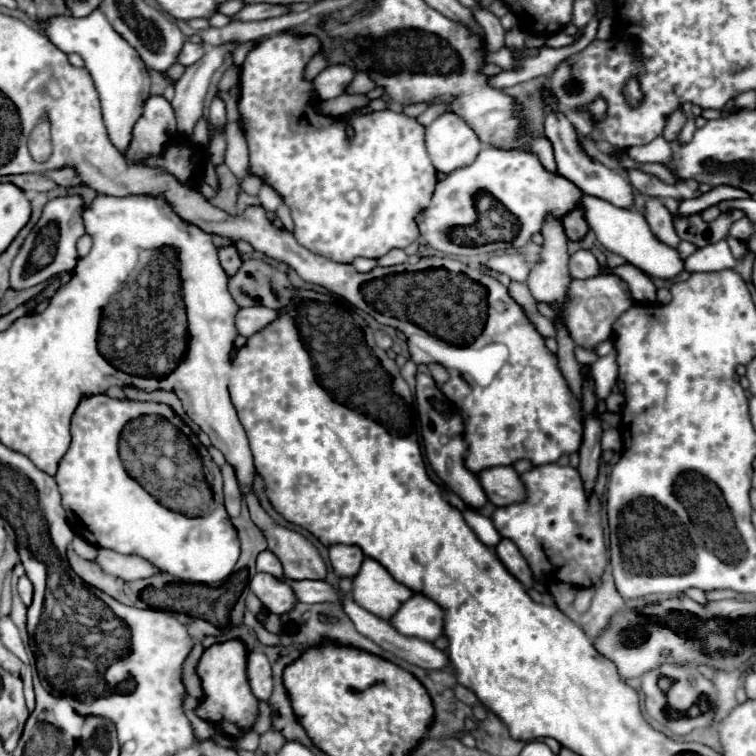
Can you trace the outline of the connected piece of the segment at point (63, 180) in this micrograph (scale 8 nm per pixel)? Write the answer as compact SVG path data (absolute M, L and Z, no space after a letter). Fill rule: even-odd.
M47 171L45 177L57 181L59 185L77 185L77 175L71 179L71 173L69 171Z

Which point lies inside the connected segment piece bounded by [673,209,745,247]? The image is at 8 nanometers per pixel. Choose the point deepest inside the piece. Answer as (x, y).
(694, 229)

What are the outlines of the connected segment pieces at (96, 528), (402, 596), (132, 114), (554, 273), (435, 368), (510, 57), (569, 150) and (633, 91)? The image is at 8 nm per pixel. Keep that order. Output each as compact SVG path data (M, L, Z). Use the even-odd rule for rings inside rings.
M109 395L83 397L71 419L71 445L59 461L55 481L59 485L61 503L67 513L71 529L85 541L113 549L123 555L139 555L155 565L161 573L173 575L181 581L217 585L223 583L239 555L239 535L227 517L223 503L223 479L215 468L210 485L215 494L216 508L209 517L185 517L159 505L137 481L133 481L119 459L119 433L127 421L145 413L157 413L169 419L179 429L189 429L185 421L163 403L113 399Z
M365 557L359 573L353 577L351 595L353 601L369 613L389 619L389 615L393 615L393 611L397 611L397 607L401 607L401 603L413 593L397 583L381 563Z
M99 9L83 19L75 19L67 15L57 15L47 21L39 21L37 17L33 19L47 33L49 41L55 47L59 47L61 51L75 51L83 57L85 69L91 73L99 93L107 135L111 143L119 149L119 153L125 155L133 139L131 135L133 125L137 123L137 117L141 117L141 109L145 105L145 99L149 97L149 85L151 85L149 71L145 63L139 59L137 51L133 51L133 47L129 47L129 43L125 43L125 39L121 39L117 31L113 31L111 23L105 19L105 15Z
M547 215L541 227L541 235L543 251L539 255L539 261L531 269L527 287L537 301L547 301L555 309L559 309L557 303L565 299L565 287L571 279L567 269L567 235L563 231L561 219Z
M431 363L431 365L429 365L429 375L435 379L435 383L437 383L437 385L443 385L443 383L449 379L447 369L445 369L445 367L441 367L439 363Z
M505 47L505 51L497 51L497 55L489 55L489 51L487 51L487 61L499 65L499 67L505 69L505 71L509 71L509 69L513 69L513 65L515 65L515 55L513 55L513 51L509 51L509 49Z
M543 91L543 105L545 105L545 137L553 143L555 149L555 161L557 161L557 173L571 183L575 183L585 195L593 195L599 199L605 199L613 203L615 207L631 207L633 205L633 189L631 185L615 171L607 169L603 163L597 159L589 157L585 149L579 143L579 135L575 127L565 119L565 115L557 107L557 99L551 91Z
M631 77L623 87L623 97L629 107L639 107L643 103L643 91L637 77Z

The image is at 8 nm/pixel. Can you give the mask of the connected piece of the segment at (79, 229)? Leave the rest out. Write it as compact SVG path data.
M69 195L69 197L57 197L43 207L41 219L37 221L35 229L29 233L23 247L19 249L19 255L13 261L11 289L15 291L29 289L33 285L49 281L53 275L59 275L63 271L73 271L79 259L75 243L85 233L83 219L81 219L81 213L83 213L81 205L83 205L81 197Z

